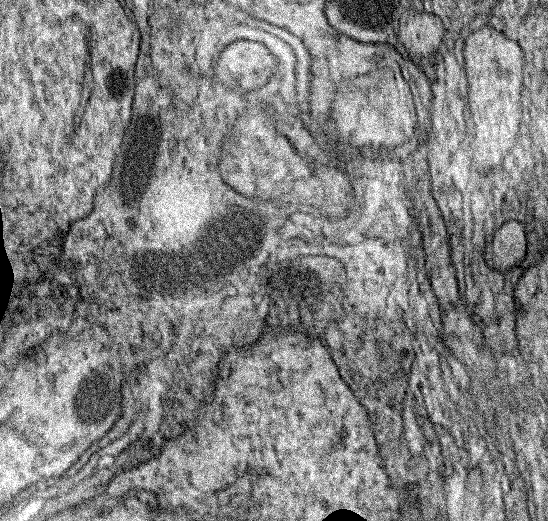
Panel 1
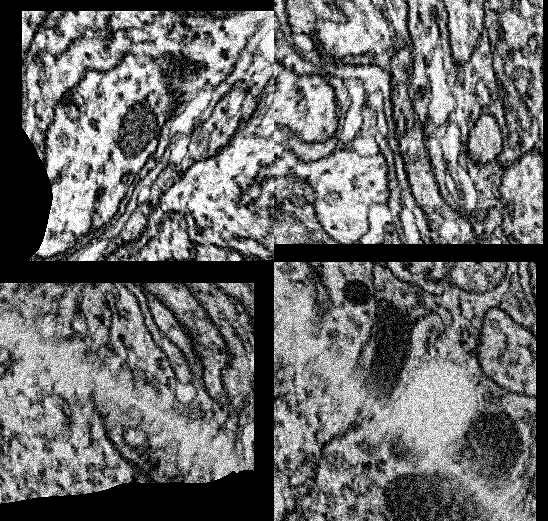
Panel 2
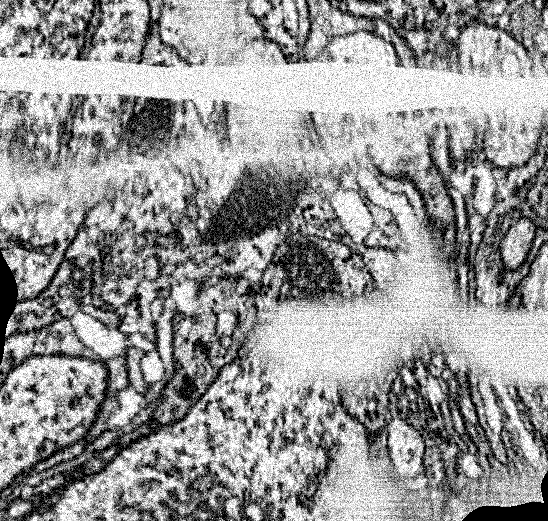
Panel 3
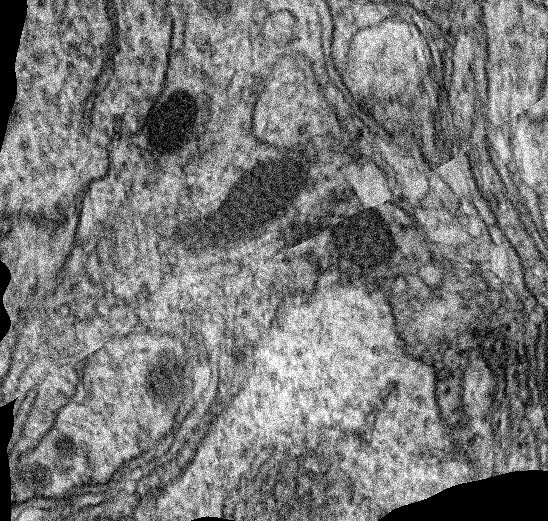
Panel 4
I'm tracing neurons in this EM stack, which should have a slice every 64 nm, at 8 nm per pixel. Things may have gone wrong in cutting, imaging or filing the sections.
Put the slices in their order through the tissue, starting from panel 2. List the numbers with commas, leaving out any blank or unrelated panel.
2, 1, 4, 3

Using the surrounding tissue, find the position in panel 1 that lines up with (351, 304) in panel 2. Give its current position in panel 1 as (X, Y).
(109, 98)

